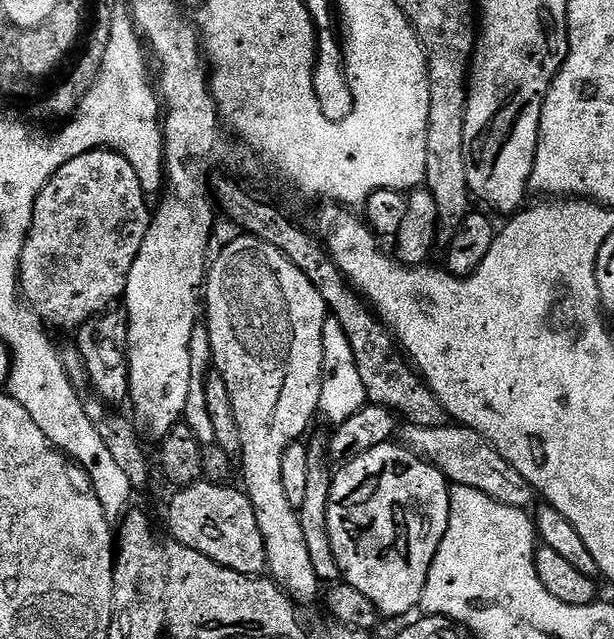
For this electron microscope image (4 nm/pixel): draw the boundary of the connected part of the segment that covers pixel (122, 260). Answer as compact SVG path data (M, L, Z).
M101 150L82 154L81 157L66 162L66 166L62 166L58 170L58 174L54 174L50 178L50 182L46 182L46 186L38 194L30 234L26 238L26 246L22 250L22 258L20 259L21 293L28 307L44 321L45 325L51 326L53 329L56 327L78 330L91 316L98 316L102 312L109 311L115 305L112 303L115 300L117 303L123 297L126 282L130 278L130 266L134 266L134 258L138 254L138 250L142 250L142 238L146 238L146 230L152 221L152 212L150 207L148 208L148 202L150 202L149 197L145 195L137 175L134 174L134 166L117 152Z

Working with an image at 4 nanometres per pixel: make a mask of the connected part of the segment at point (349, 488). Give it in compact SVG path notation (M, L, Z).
M389 442L372 448L366 454L347 461L340 473L332 476L332 489L329 494L329 534L330 545L333 547L334 558L340 568L340 575L347 583L354 586L354 590L362 590L370 602L374 602L381 617L404 616L411 608L415 609L422 598L422 590L426 590L426 578L430 574L430 566L438 554L438 546L446 534L446 526L450 522L450 482L438 471L435 464L428 463L417 456L411 448L400 442Z

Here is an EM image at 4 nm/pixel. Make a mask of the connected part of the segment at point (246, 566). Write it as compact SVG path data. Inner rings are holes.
M201 482L173 491L168 504L169 533L182 546L190 546L190 550L198 550L198 554L206 554L206 558L238 574L258 576L268 567L262 530L258 530L258 518L247 495L232 487Z

